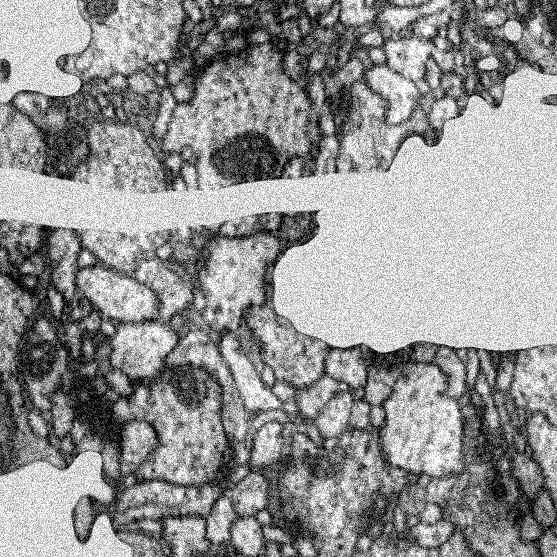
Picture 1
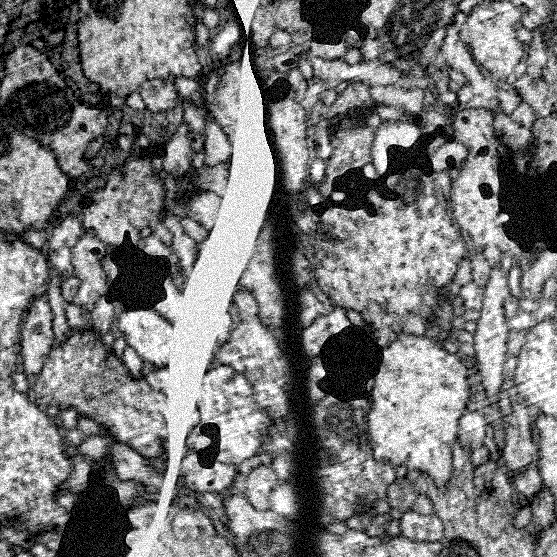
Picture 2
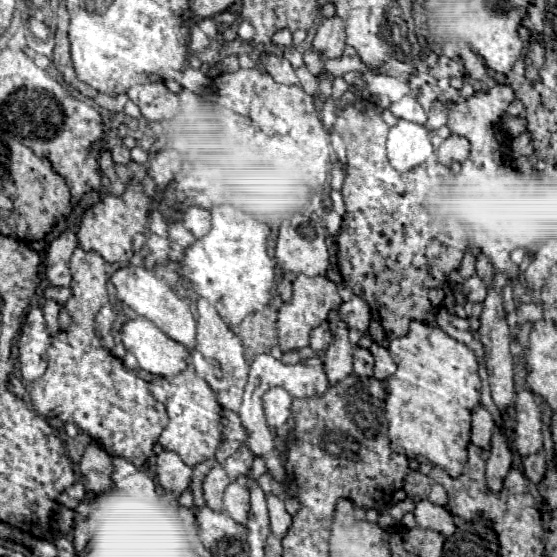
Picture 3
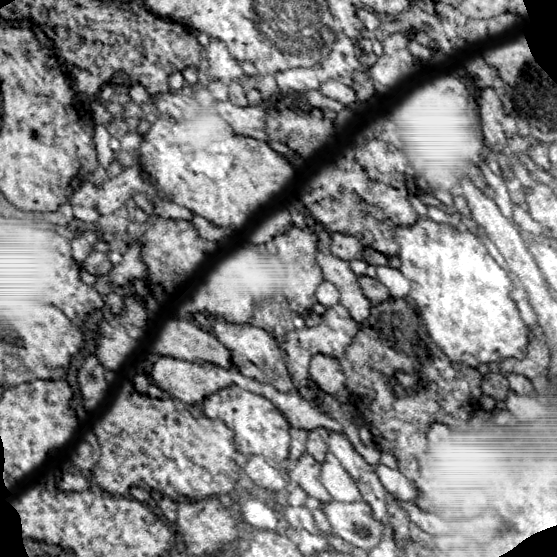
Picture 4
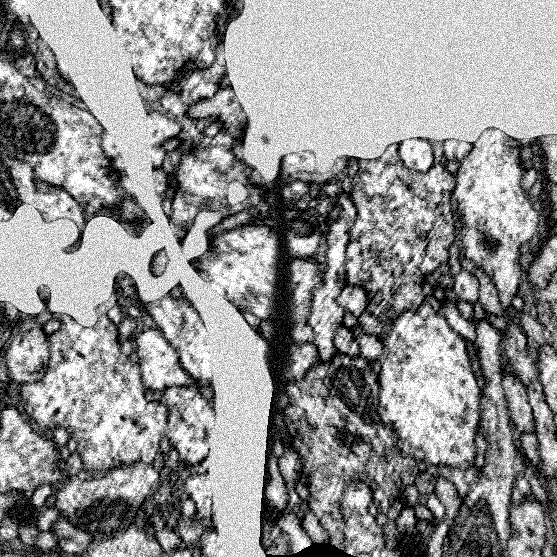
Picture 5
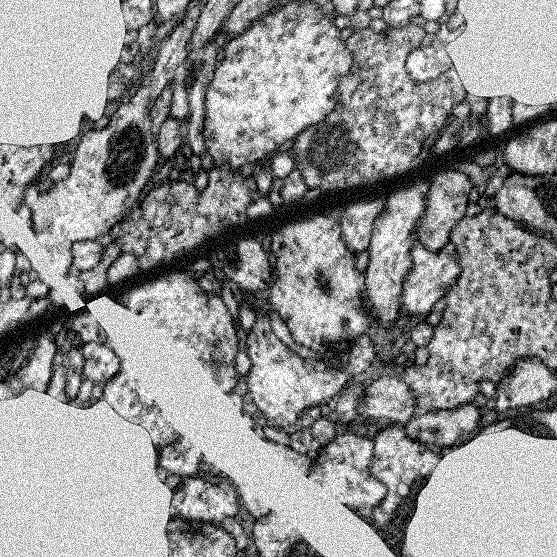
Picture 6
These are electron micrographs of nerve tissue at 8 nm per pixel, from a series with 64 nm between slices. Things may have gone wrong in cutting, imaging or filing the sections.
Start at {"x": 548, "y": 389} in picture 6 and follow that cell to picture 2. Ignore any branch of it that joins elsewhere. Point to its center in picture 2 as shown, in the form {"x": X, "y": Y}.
{"x": 38, "y": 338}

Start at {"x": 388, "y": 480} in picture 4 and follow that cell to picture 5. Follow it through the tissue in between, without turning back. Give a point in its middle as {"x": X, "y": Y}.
{"x": 313, "y": 526}

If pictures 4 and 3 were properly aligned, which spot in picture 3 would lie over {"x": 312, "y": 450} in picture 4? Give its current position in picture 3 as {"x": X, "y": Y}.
{"x": 228, "y": 463}

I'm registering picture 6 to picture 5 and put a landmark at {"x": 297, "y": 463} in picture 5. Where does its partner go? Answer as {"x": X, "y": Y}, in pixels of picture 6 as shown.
{"x": 444, "y": 135}

